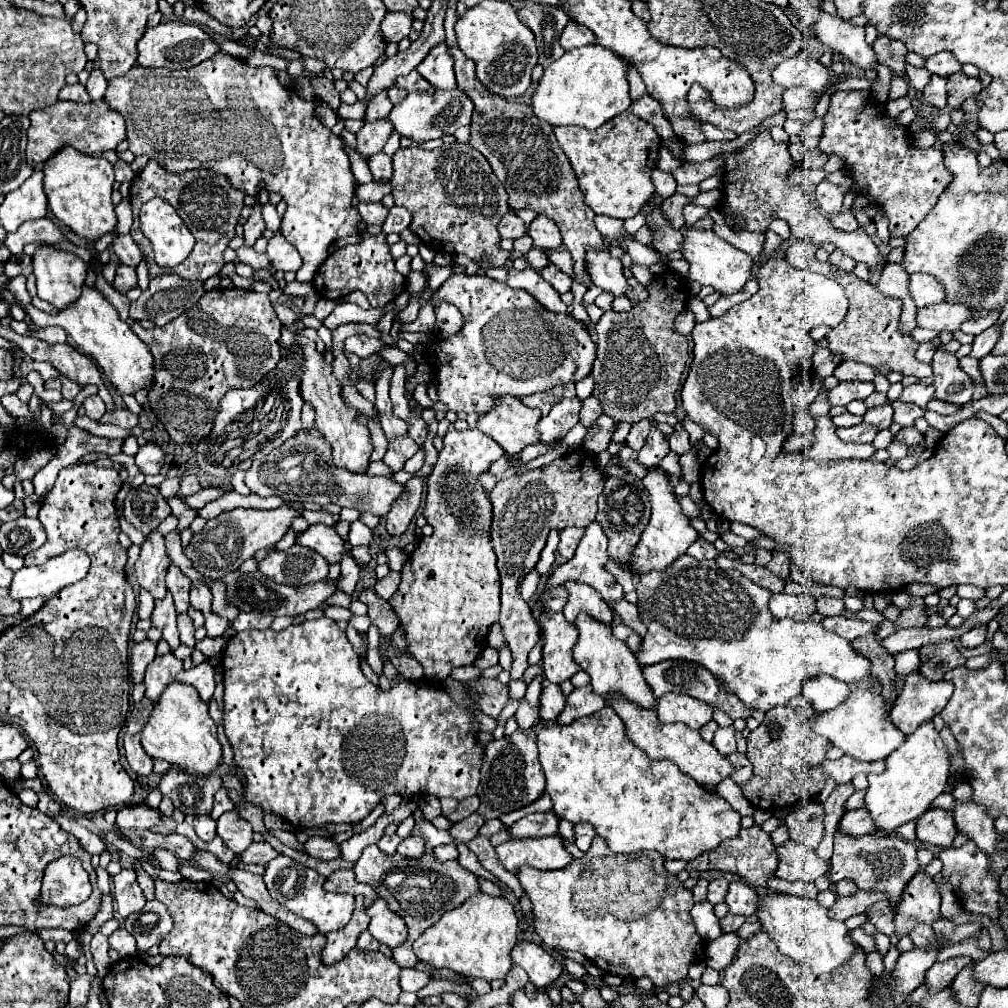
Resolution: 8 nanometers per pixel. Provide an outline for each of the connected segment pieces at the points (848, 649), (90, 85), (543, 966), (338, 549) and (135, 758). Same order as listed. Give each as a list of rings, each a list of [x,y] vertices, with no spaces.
[[[689,555],[677,559],[669,571],[651,571],[637,581],[637,607],[643,623],[647,623],[647,639],[641,651],[635,655],[641,665],[655,665],[667,659],[693,661],[707,671],[711,671],[719,681],[721,689],[737,695],[745,707],[767,713],[777,705],[789,703],[803,691],[809,677],[831,675],[845,683],[859,683],[869,679],[871,661],[865,659],[851,647],[851,641],[839,637],[837,633],[825,631],[813,621],[795,619],[775,619],[769,611],[771,591],[755,585],[743,577],[737,569],[719,569],[715,559],[697,561]]]
[[[97,67],[97,69],[93,69],[93,73],[91,73],[91,77],[89,77],[89,81],[87,81],[85,87],[89,91],[89,97],[93,101],[97,101],[97,99],[103,99],[105,91],[107,91],[107,85],[109,85],[109,81],[105,79],[103,71]]]
[[[533,941],[517,943],[511,949],[511,959],[513,959],[513,965],[527,971],[529,981],[537,989],[543,989],[543,987],[551,985],[563,971],[561,963]]]
[[[323,523],[309,525],[307,531],[303,531],[303,533],[297,535],[297,543],[299,545],[305,545],[305,547],[309,547],[313,551],[317,551],[329,563],[341,561],[343,539],[337,535],[337,531],[333,527],[327,527]]]
[[[125,735],[123,747],[125,747],[125,757],[127,757],[127,763],[129,763],[131,771],[137,773],[137,775],[151,775],[151,771],[153,771],[153,761],[151,761],[151,757],[143,751],[143,747],[141,747],[141,737],[139,737],[139,735]]]

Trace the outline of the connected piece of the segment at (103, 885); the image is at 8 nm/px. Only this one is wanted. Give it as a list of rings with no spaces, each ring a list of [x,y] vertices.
[[[97,867],[97,883],[105,895],[111,895],[111,877],[103,867]]]

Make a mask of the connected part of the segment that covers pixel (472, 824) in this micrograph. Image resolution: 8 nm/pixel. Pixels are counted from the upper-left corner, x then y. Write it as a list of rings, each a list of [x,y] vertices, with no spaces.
[[[473,813],[471,817],[455,823],[455,825],[449,829],[449,835],[455,839],[455,843],[469,843],[471,839],[475,839],[475,835],[477,835],[479,827],[483,825],[483,821],[485,821],[485,819],[483,819],[481,815]]]

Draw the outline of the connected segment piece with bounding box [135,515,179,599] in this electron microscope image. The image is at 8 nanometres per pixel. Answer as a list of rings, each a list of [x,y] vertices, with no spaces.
[[[169,515],[165,521],[155,529],[147,541],[141,545],[141,555],[135,563],[135,573],[139,585],[149,591],[155,599],[163,599],[167,595],[165,587],[165,575],[171,565],[167,553],[165,553],[165,543],[163,537],[177,527],[179,519],[175,515]]]

